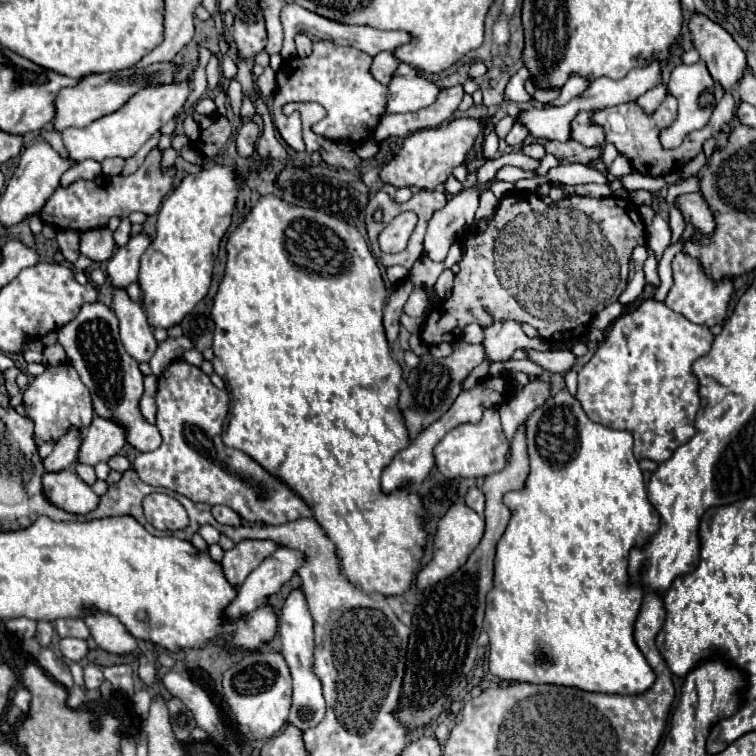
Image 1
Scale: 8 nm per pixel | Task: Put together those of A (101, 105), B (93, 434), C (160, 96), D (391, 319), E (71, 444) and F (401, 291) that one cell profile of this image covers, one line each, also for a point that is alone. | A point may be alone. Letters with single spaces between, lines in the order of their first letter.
A
B
C
D F
E

